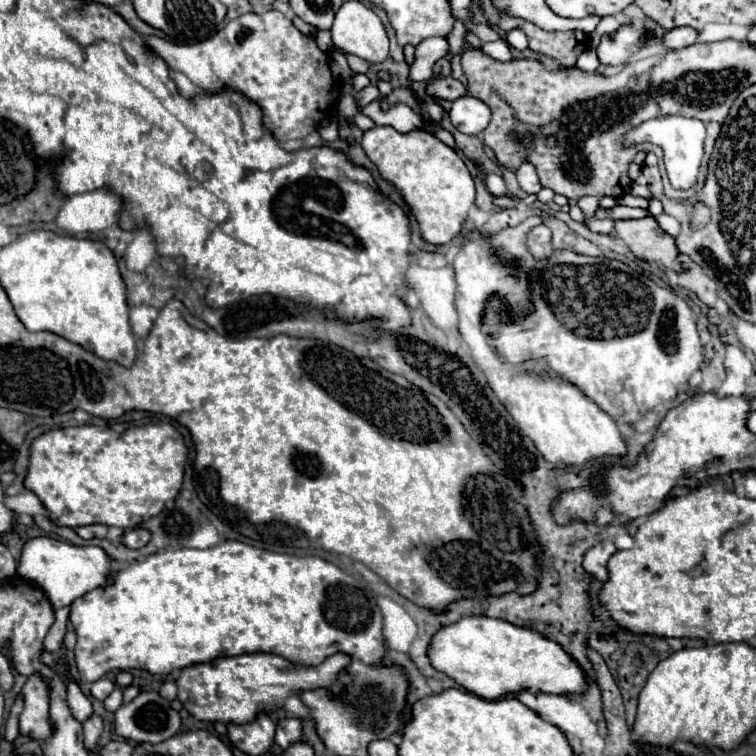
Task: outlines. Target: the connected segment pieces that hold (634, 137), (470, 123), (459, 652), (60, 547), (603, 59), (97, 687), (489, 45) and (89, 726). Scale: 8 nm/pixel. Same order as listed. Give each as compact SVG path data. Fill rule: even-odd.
M679 114L645 120L643 124L635 126L635 128L631 128L623 134L623 146L625 148L637 146L637 144L643 144L643 142L651 142L651 144L657 144L657 146L663 148L667 178L669 178L669 182L675 190L689 190L689 188L695 186L699 166L701 166L701 160L703 160L703 140L705 140L705 124L701 120L685 118L685 116L679 116Z
M469 94L455 100L449 110L453 126L463 134L481 134L483 128L487 128L489 124L489 116L491 110L487 108L487 104L483 104L479 98L473 98Z
M463 616L461 620L443 626L427 648L429 662L435 670L453 678L465 690L495 700L521 690L543 690L549 694L583 692L585 674L571 656L551 638L533 628L519 628L505 620L487 616Z
M37 536L23 544L17 574L41 586L57 610L61 606L69 606L75 598L87 594L89 590L109 584L113 570L109 556L97 546L75 546L49 536Z
M623 22L615 32L603 34L597 46L601 64L623 64L637 54L645 44L645 28L633 22Z
M101 678L101 680L93 682L93 686L91 686L91 694L93 694L97 700L105 700L105 698L113 692L113 688L115 688L115 684L113 684L111 680Z
M497 40L497 42L485 42L481 46L481 52L491 56L493 60L499 60L499 62L507 62L507 60L513 60L513 54L511 54L511 48L505 40Z
M93 714L89 720L83 722L83 732L85 732L85 748L93 754L97 750L101 732L103 732L103 722L97 714Z

